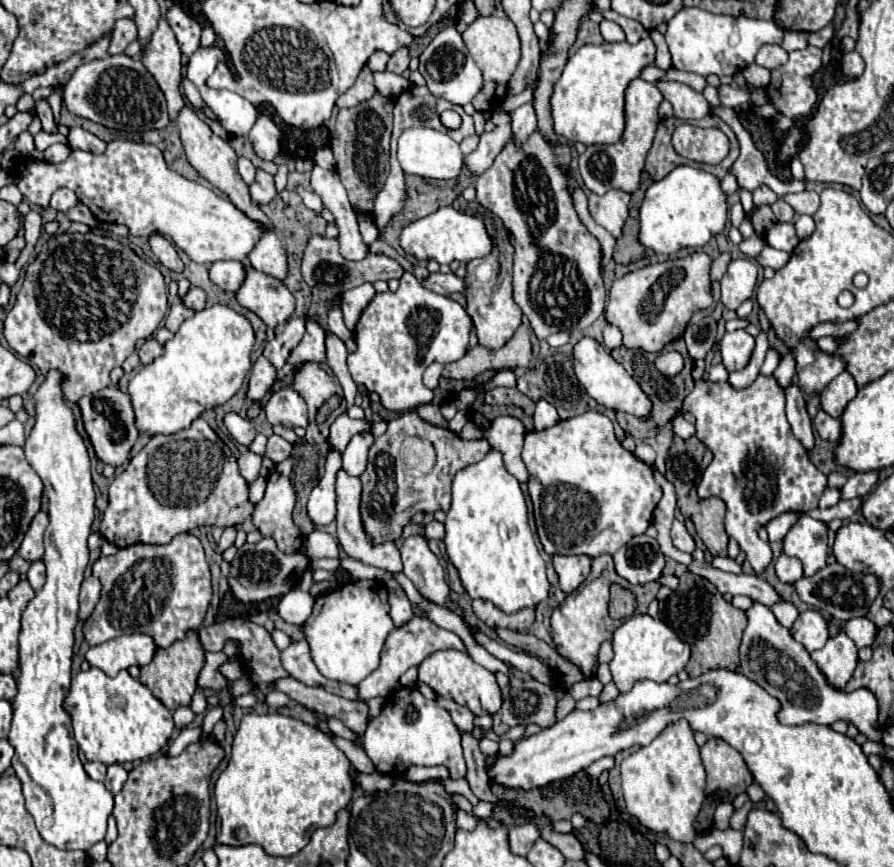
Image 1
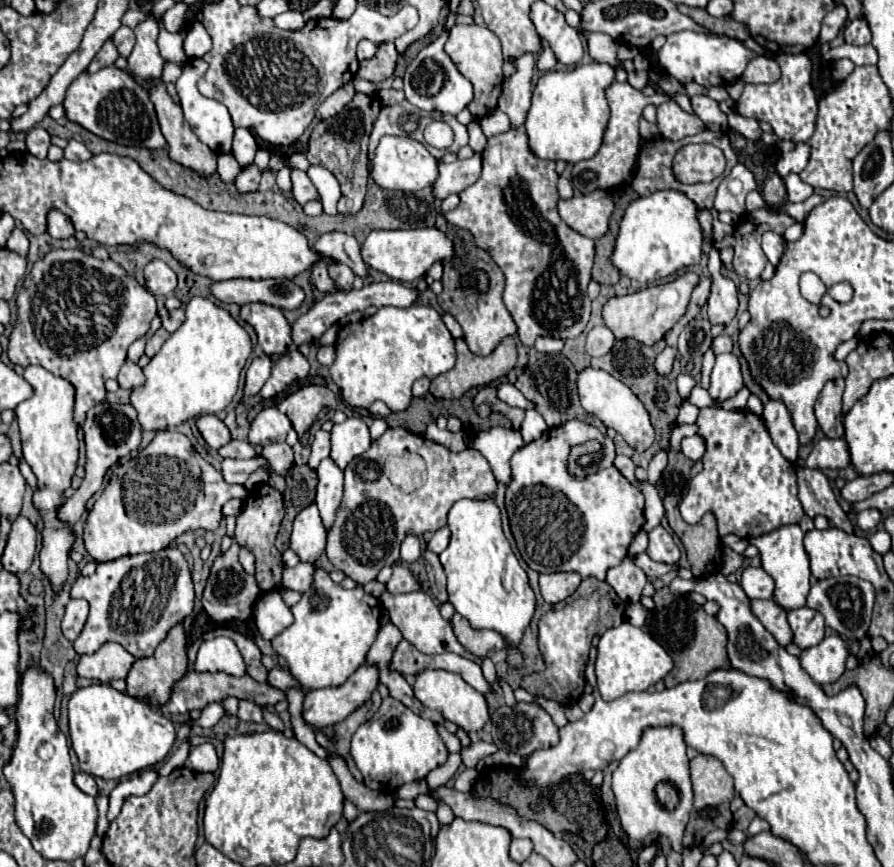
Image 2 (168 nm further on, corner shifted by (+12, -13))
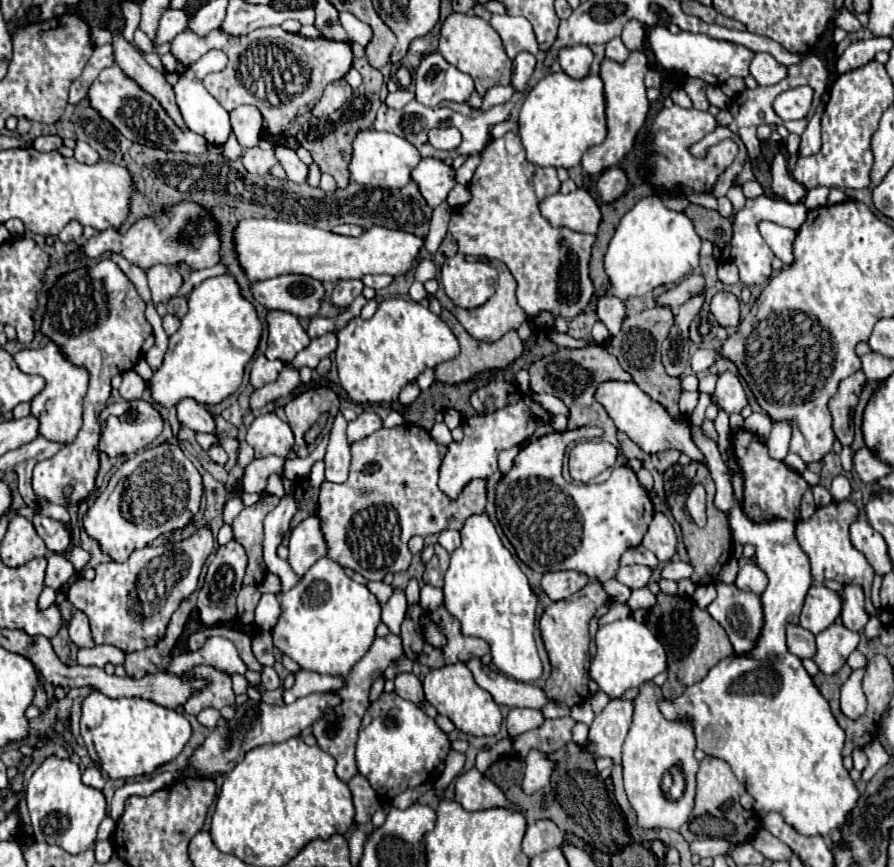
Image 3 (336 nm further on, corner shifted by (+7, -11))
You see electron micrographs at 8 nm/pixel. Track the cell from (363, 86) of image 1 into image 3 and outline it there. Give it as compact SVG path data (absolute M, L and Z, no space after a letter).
M345 80L331 82L331 84L325 88L323 98L315 104L313 116L323 118L323 116L333 114L337 108L341 108L341 104L345 104L345 100L349 100L351 94L353 94L353 88L351 88Z

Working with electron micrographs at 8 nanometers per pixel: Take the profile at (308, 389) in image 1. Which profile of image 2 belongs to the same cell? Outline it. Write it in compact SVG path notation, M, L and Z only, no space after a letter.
M304 386L298 392L290 394L278 404L278 410L288 416L292 422L294 430L298 436L304 436L304 432L312 426L316 420L318 412L325 406L329 406L330 411L336 411L337 401L335 394L328 389L320 386Z

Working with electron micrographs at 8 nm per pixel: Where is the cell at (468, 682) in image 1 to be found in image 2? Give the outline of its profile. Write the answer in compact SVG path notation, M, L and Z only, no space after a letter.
M424 670L424 672L420 672L416 676L416 682L414 682L414 694L426 708L440 712L446 720L454 722L456 726L460 726L466 732L478 732L490 720L486 698L480 692L476 692L470 684L466 684L462 680L462 676L458 676L454 672L448 672L448 670Z

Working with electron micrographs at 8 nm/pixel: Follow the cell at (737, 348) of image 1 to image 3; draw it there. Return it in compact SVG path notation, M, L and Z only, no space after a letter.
M725 370L723 374L719 374L715 396L717 396L719 406L727 414L741 412L743 406L747 404L747 396L745 396L745 390L741 386L741 380L733 372L729 372L729 370Z

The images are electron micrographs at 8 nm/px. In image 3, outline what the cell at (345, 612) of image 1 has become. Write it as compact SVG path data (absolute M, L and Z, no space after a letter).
M329 558L317 560L309 568L309 572L301 578L301 584L281 596L281 608L283 608L281 618L271 632L273 644L283 654L287 654L291 660L295 660L303 670L317 672L317 674L329 674L329 676L349 674L353 664L357 664L371 648L375 640L375 628L381 622L381 606L377 598L369 592L369 588L365 584L357 584L349 580L343 568Z

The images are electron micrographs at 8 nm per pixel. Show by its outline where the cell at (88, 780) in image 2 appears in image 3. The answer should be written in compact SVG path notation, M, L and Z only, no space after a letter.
M95 766L85 768L85 772L83 772L83 782L85 782L87 786L91 786L91 788L97 788L97 790L101 790L101 788L105 786L105 778L103 778L101 770L95 768Z

